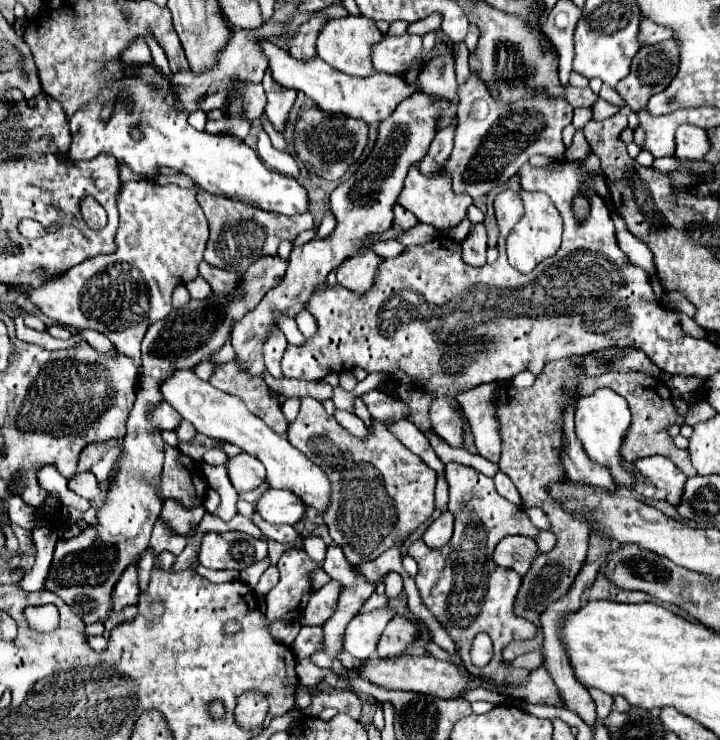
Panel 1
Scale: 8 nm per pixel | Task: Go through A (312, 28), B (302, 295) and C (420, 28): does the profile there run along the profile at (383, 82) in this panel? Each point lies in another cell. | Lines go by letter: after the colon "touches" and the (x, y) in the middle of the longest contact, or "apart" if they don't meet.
A: touches (299, 58)
B: touches (399, 104)
C: apart

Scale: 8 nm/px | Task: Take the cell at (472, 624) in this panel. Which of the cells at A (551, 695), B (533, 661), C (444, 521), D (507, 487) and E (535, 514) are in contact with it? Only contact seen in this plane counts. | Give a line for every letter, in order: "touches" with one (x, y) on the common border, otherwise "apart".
A: touches (520, 686)
B: touches (514, 668)
C: touches (451, 535)
D: touches (504, 496)
E: touches (529, 519)

